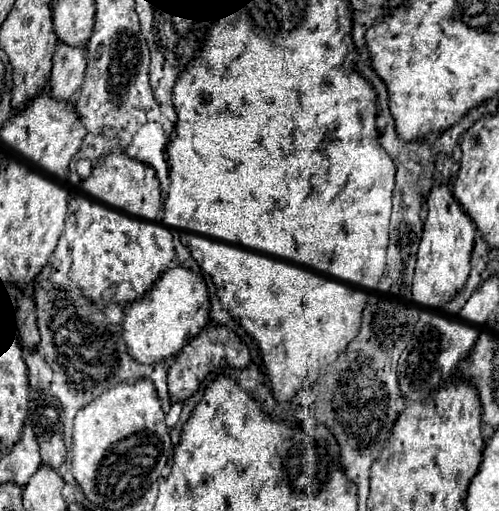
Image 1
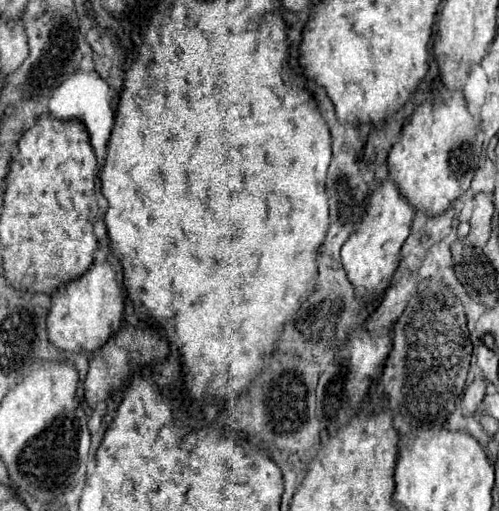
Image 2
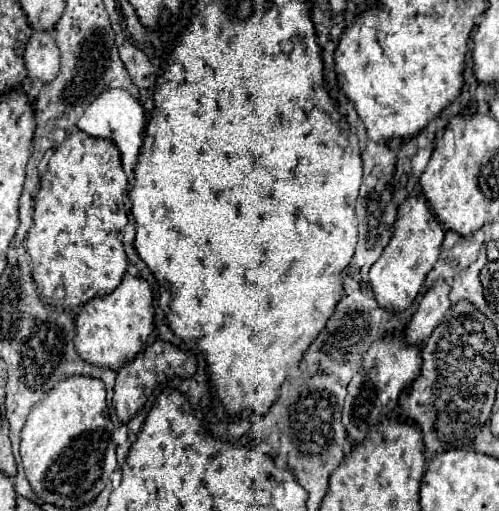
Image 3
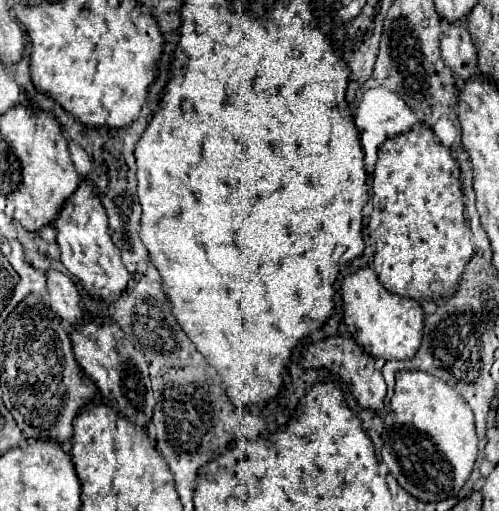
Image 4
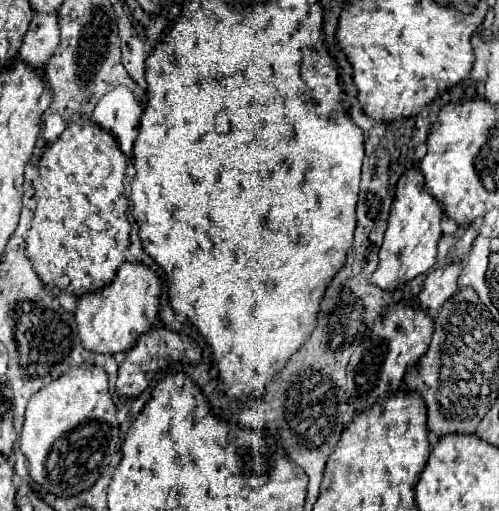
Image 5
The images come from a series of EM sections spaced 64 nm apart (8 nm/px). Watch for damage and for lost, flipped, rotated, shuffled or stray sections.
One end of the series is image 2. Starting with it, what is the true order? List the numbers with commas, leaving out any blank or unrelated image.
2, 3, 4, 5, 1

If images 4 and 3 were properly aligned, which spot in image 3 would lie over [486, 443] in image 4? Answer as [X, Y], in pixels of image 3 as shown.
[12, 443]

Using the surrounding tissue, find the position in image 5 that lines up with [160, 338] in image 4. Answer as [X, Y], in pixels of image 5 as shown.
[338, 338]

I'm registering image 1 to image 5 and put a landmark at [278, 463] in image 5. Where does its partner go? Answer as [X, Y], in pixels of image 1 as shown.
[328, 474]

